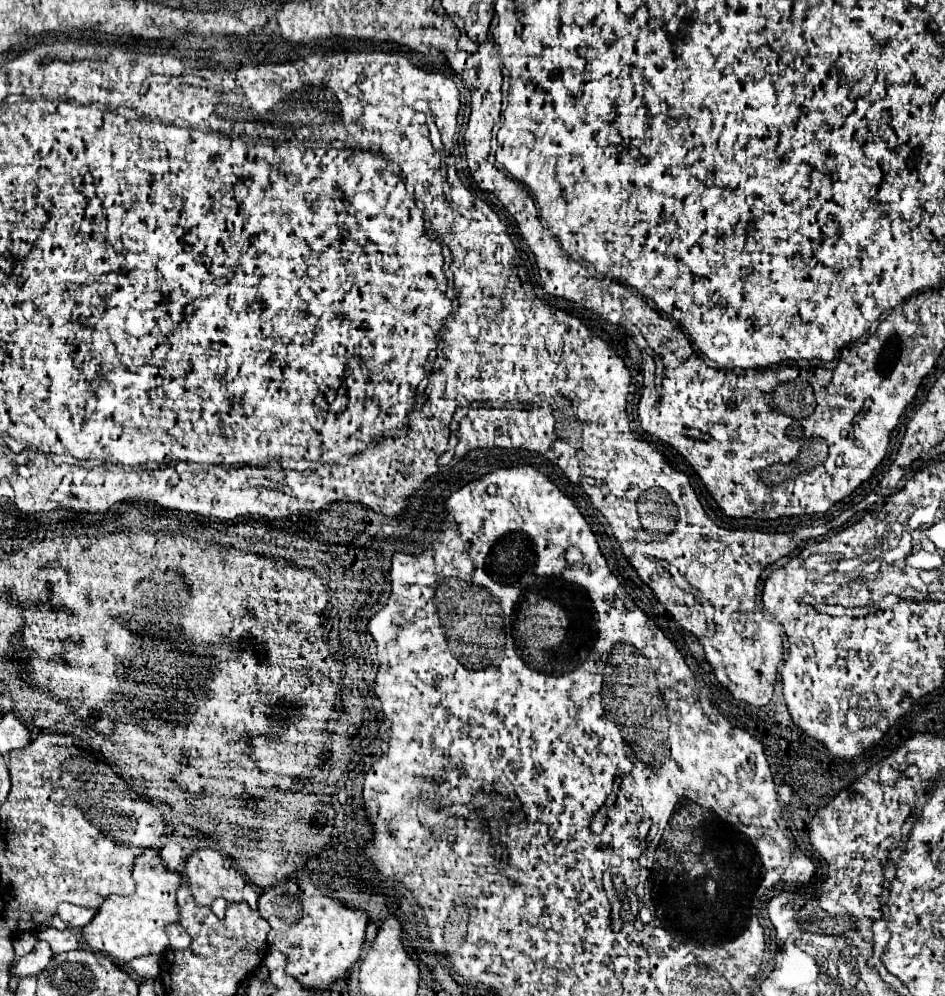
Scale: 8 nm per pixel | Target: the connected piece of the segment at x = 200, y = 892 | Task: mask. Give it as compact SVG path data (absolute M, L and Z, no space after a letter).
M196 850L184 866L184 876L200 906L210 906L216 898L224 898L226 902L242 902L246 880L240 870L218 850Z

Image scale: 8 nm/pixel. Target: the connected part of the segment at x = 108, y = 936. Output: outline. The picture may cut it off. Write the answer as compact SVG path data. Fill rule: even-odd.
M146 850L142 856L136 858L132 866L132 876L136 882L136 892L132 896L108 896L92 922L80 928L84 942L94 952L104 952L112 960L124 964L140 956L166 952L168 938L164 934L164 926L170 922L178 922L176 888L180 884L180 874L170 872L160 862L158 852Z

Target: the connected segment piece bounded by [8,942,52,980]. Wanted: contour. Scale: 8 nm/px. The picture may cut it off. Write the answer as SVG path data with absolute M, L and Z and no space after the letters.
M36 942L34 950L22 958L18 958L18 964L10 966L10 978L28 978L28 974L40 974L40 970L46 968L46 964L52 958L52 950L46 942Z

